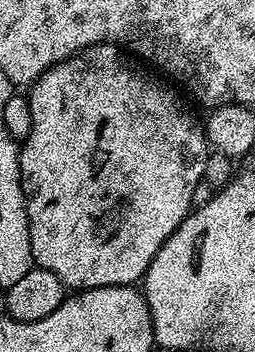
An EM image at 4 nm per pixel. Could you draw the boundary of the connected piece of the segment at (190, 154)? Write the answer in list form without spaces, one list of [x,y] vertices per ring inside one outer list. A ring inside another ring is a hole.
[[[99,43],[96,47],[87,47],[72,59],[51,67],[29,87],[27,100],[29,109],[33,112],[33,129],[29,129],[29,137],[22,140],[19,148],[19,168],[23,195],[27,199],[31,258],[34,266],[53,273],[67,289],[125,287],[138,284],[149,269],[157,249],[165,245],[165,241],[175,232],[177,225],[181,225],[185,216],[191,214],[193,204],[196,202],[195,190],[198,189],[199,182],[207,171],[209,144],[206,130],[201,126],[200,120],[198,123],[179,104],[178,97],[165,84],[158,83],[151,75],[146,75],[142,71],[144,70],[142,66],[139,68],[127,63],[126,58],[128,59],[128,56],[112,43]]]

